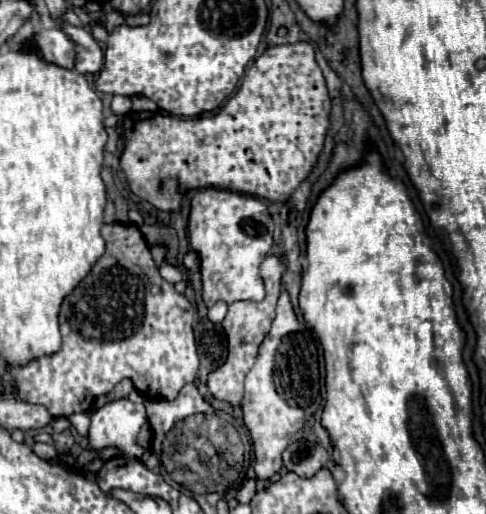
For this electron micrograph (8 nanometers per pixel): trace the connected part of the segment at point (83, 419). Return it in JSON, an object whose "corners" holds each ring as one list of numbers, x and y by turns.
{"corners":[[72,415,70,417,70,421,72,421,72,425,74,425,74,429,82,435,82,437,86,437,88,435,88,427,90,427,90,415]]}

